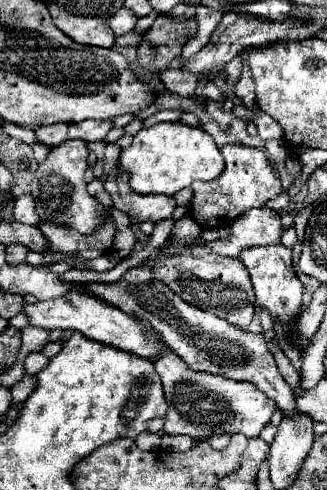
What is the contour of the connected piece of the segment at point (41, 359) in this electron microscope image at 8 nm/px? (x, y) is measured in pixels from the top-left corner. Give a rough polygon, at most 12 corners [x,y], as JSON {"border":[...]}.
{"border":[[42,352],[25,357],[25,375],[37,375],[47,363]]}

